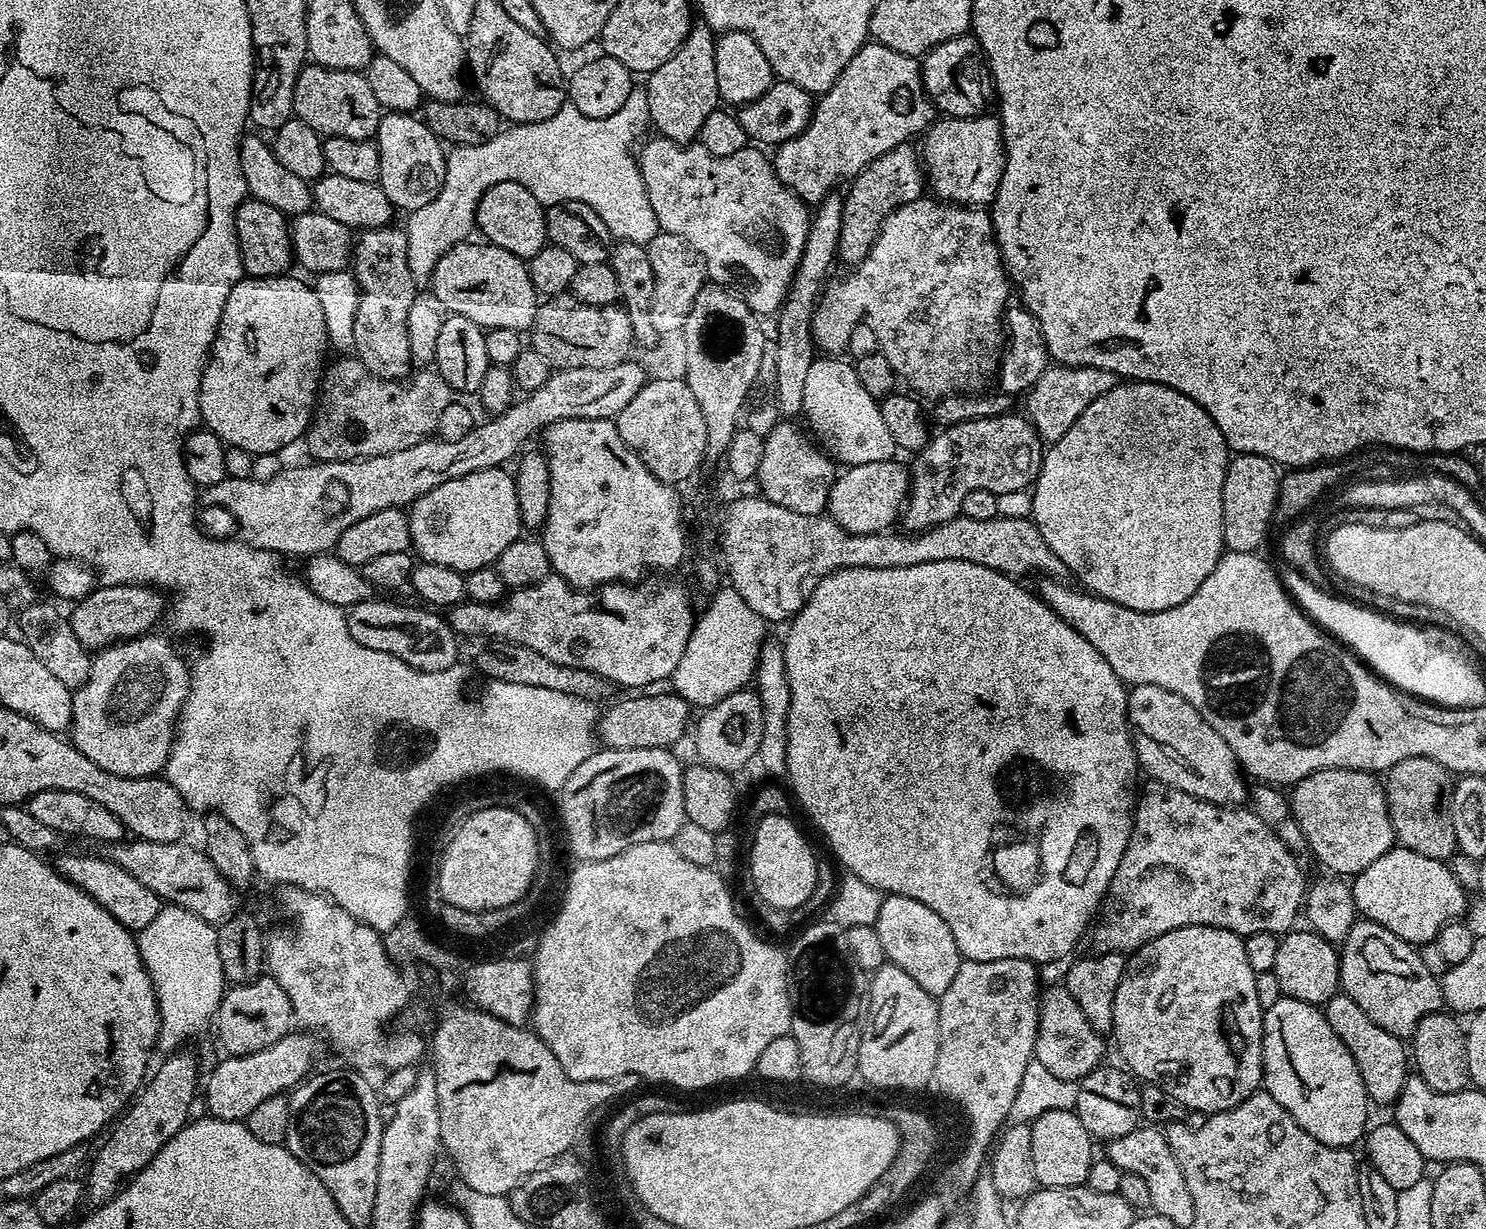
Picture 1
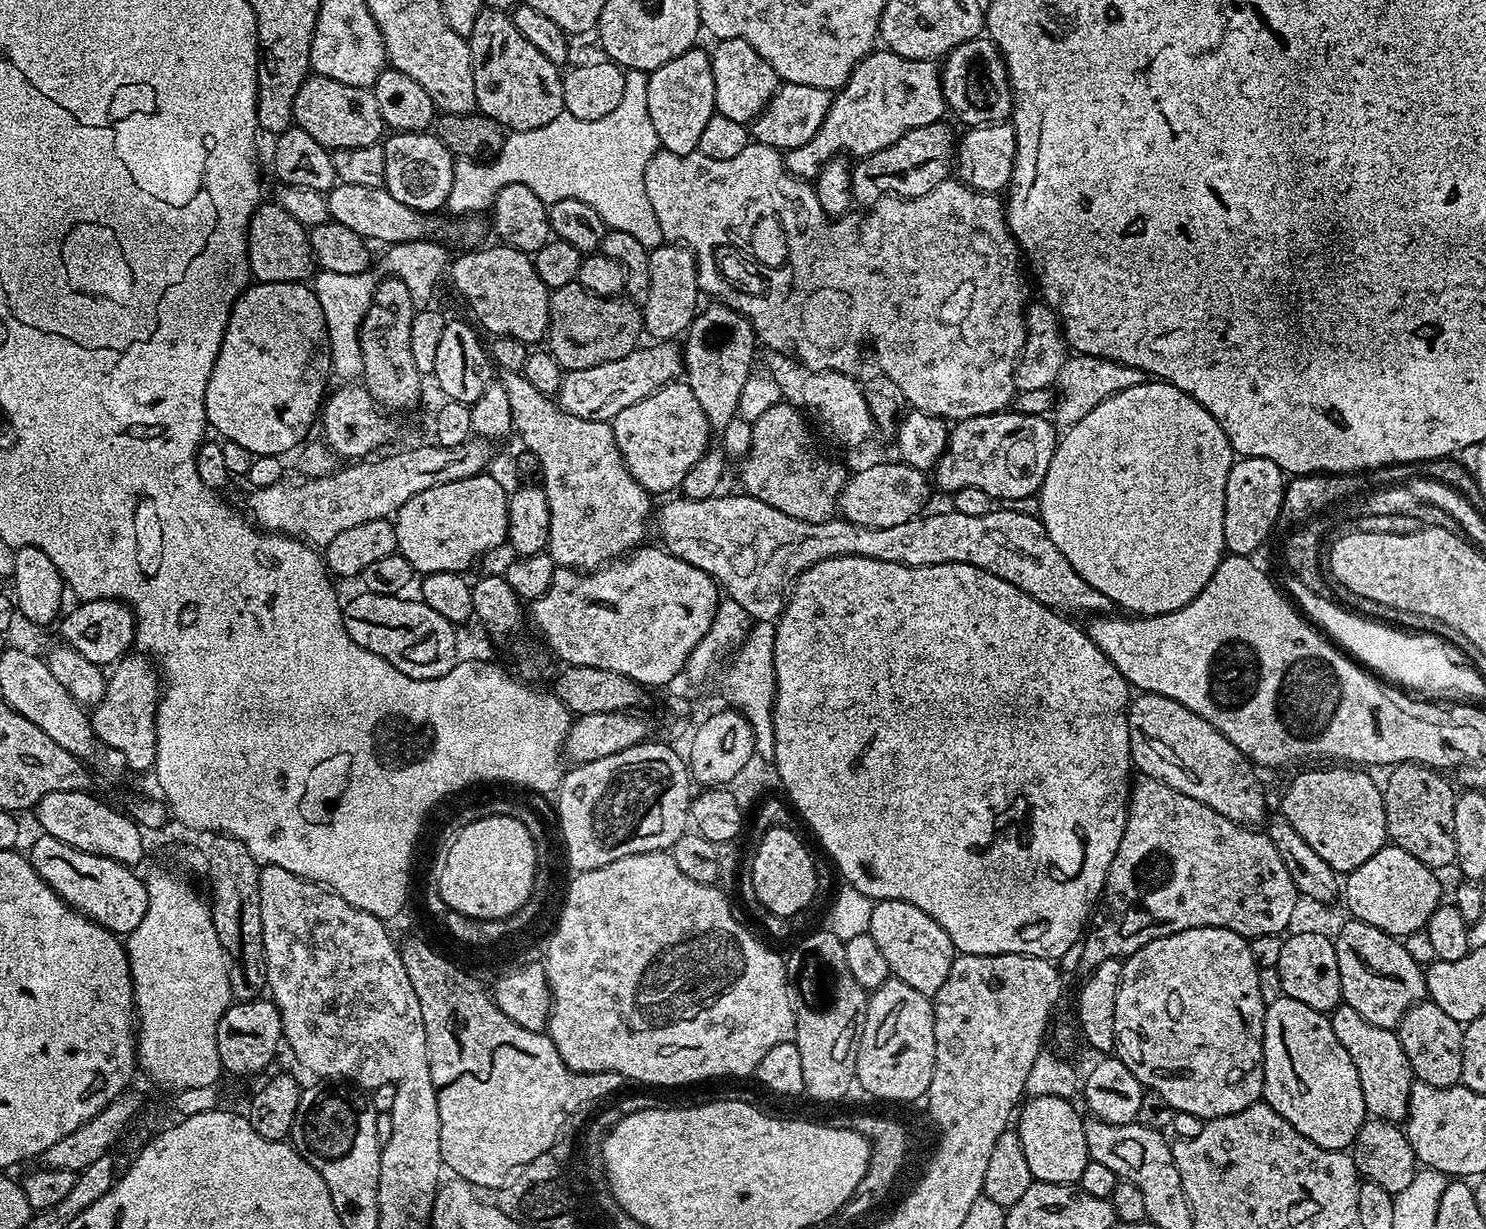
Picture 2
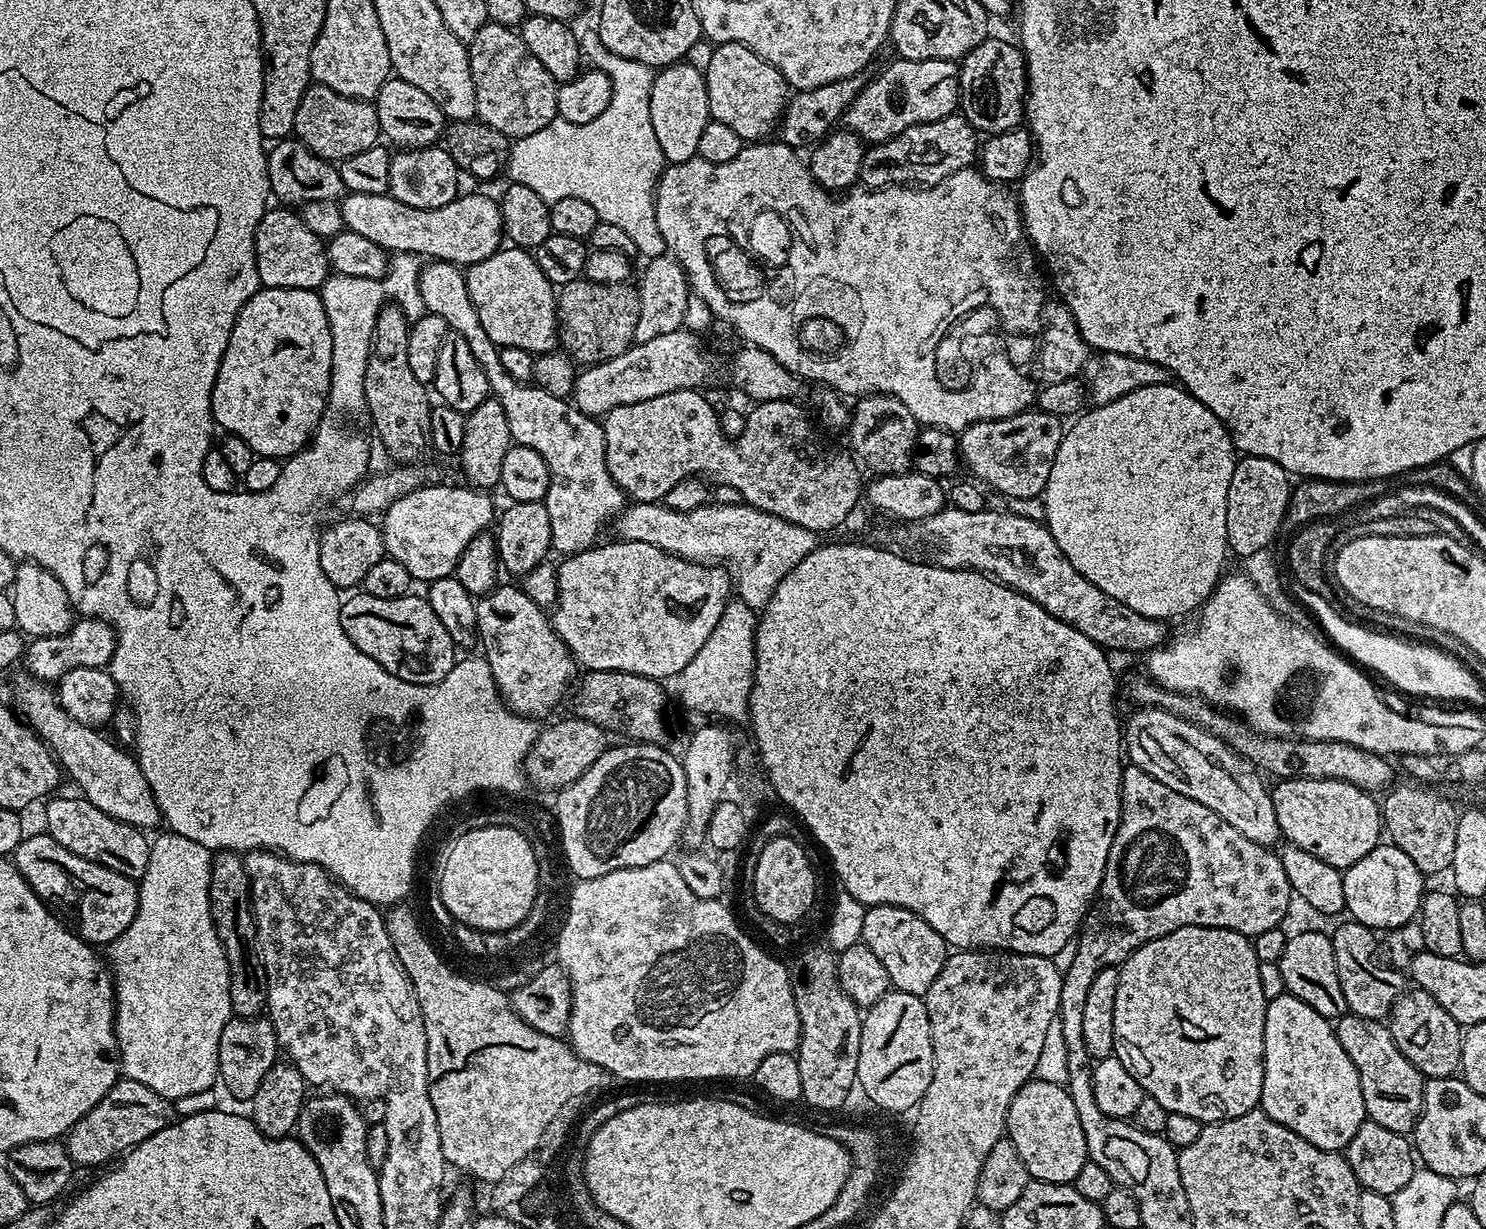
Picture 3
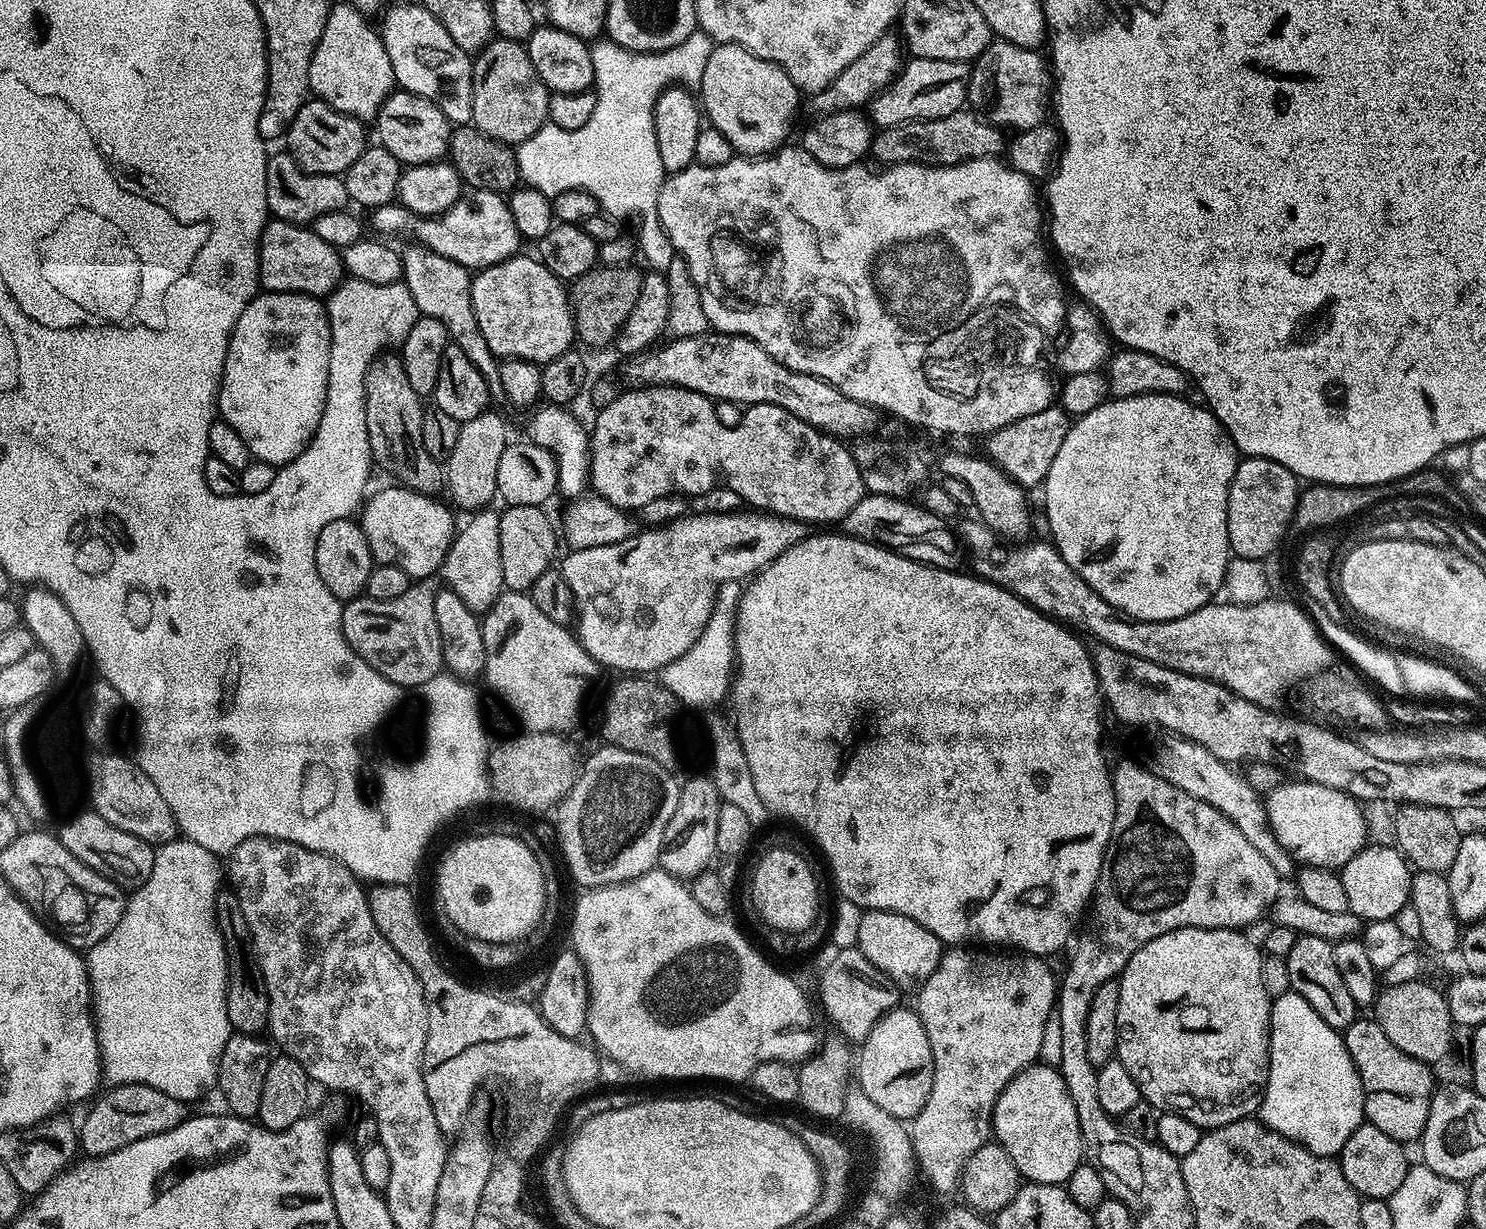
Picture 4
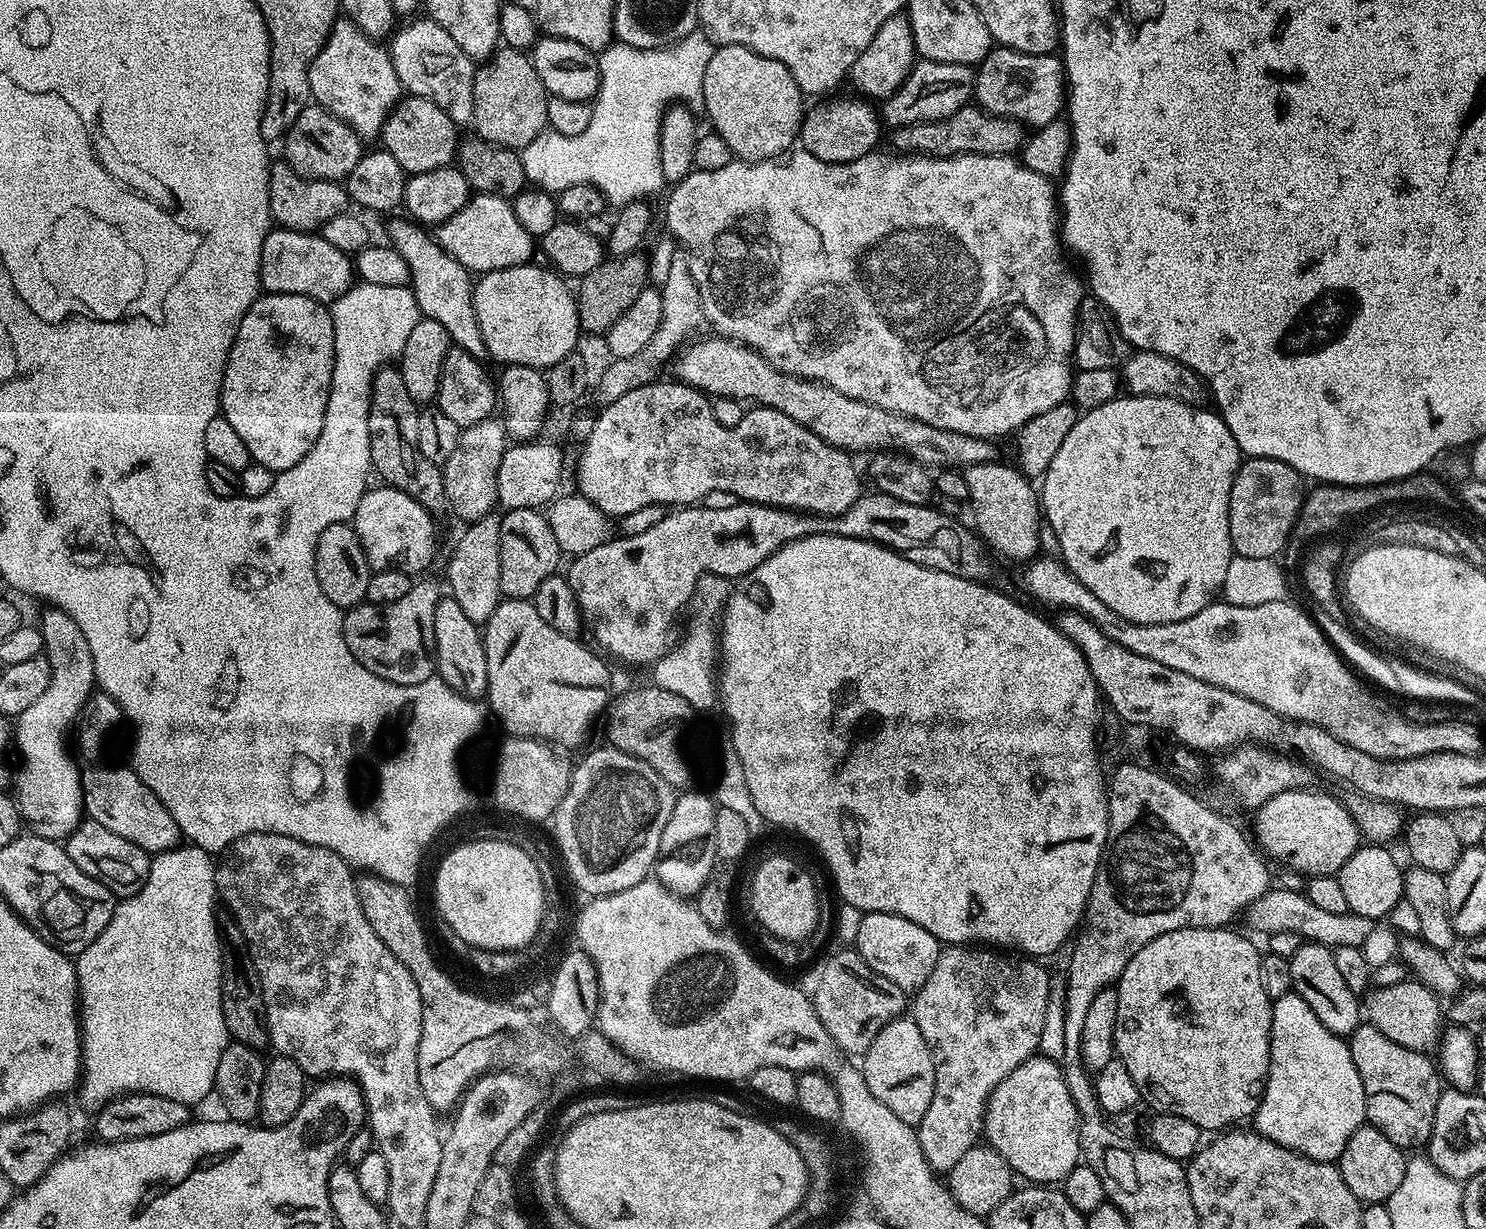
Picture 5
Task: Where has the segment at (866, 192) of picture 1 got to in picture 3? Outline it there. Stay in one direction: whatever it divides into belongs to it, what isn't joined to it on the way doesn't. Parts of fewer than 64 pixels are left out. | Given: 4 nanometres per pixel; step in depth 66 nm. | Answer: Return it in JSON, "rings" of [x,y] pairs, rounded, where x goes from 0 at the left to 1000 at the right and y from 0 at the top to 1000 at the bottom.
{"rings":[[[647,93],[631,96],[631,99],[616,101],[607,109],[600,111],[593,117],[587,117],[580,129],[578,149],[582,154],[598,151],[624,151],[639,145],[648,137],[653,137],[658,130],[658,108]]]}

